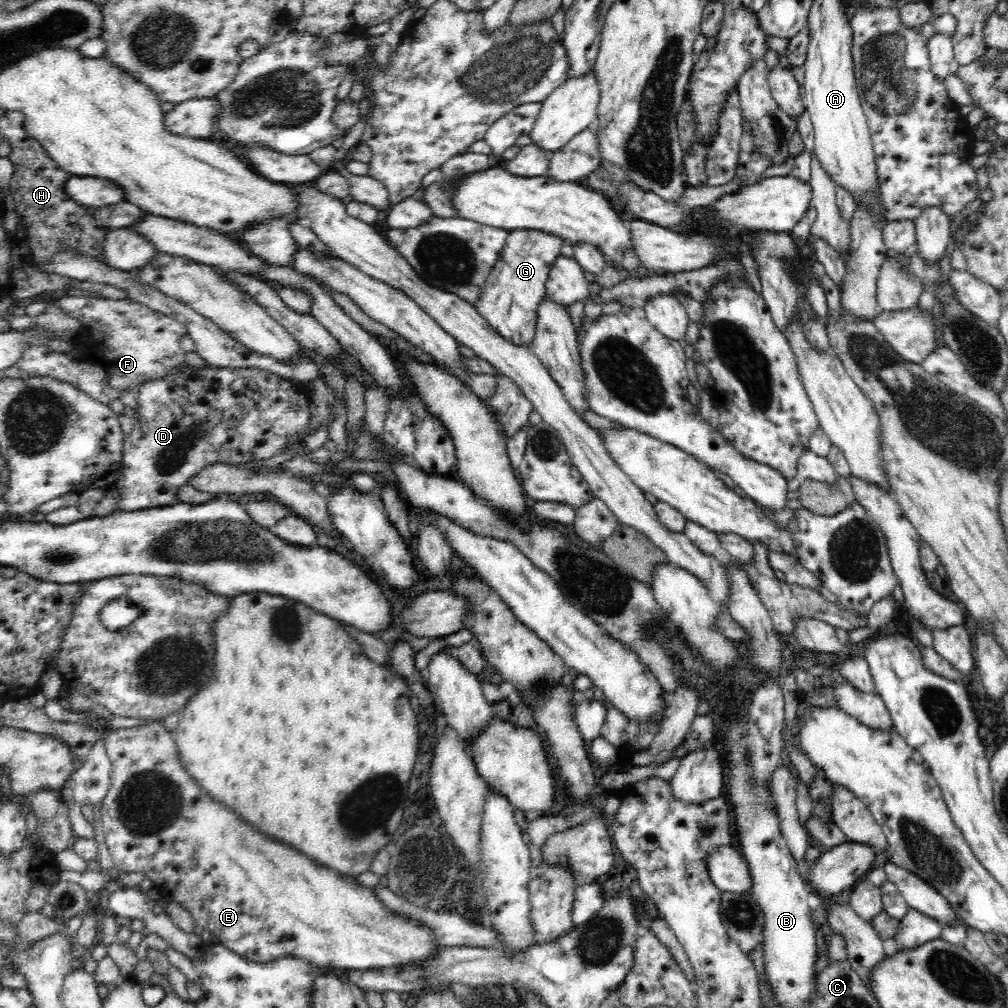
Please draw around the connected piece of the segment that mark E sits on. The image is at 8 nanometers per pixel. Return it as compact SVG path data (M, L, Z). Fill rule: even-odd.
M150 717L144 719L144 722L138 726L120 728L119 730L110 728L104 748L106 758L110 761L110 770L108 771L108 788L99 802L99 819L114 866L118 868L118 872L123 870L124 874L142 872L146 878L152 880L154 888L159 890L161 900L182 905L192 915L195 924L200 926L202 930L212 932L215 940L218 940L224 947L233 950L251 962L270 962L270 960L274 961L274 958L282 958L282 956L296 956L320 969L341 968L346 969L346 971L406 966L412 962L422 962L424 958L430 958L436 949L440 949L440 947L434 947L432 932L428 931L426 927L420 927L417 922L406 920L403 916L395 916L386 910L373 891L354 881L354 877L340 874L338 871L314 861L312 857L296 850L292 845L286 846L286 843L274 840L274 837L270 837L270 835L260 833L256 829L256 825L250 824L250 822L246 824L246 820L240 818L234 810L230 810L230 806L226 806L226 803L216 801L182 765L174 734L168 731L162 719L155 720L154 717Z

